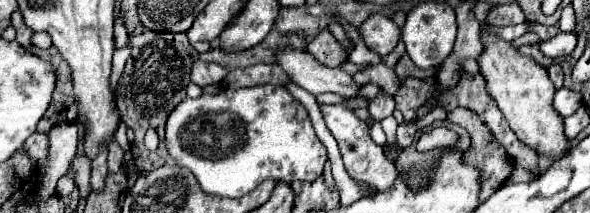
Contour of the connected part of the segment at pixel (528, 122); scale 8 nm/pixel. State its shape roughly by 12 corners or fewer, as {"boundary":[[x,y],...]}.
{"boundary":[[481,35],[489,95],[539,157],[567,157],[545,67]]}

